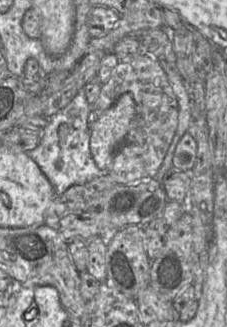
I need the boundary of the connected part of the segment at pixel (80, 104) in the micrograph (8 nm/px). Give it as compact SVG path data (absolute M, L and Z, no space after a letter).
M82 88L64 108L48 119L39 144L32 151L26 152L47 177L56 195L62 194L73 185L84 184L104 173L96 165L90 151L88 122L90 113L91 104L87 101Z

